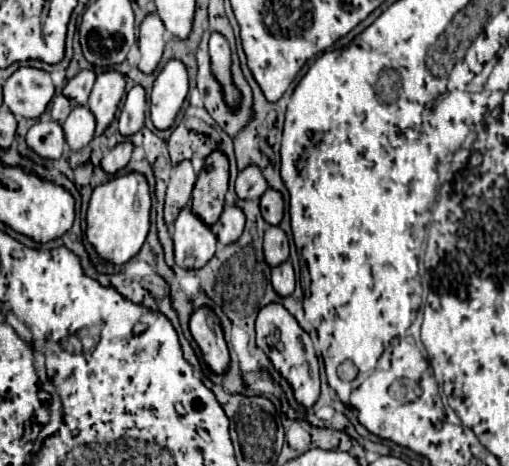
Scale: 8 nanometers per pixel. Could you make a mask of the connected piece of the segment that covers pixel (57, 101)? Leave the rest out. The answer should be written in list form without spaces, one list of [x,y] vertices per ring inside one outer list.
[[[57,94],[53,98],[53,108],[51,108],[51,114],[53,114],[53,120],[57,122],[65,122],[65,118],[69,116],[73,108],[73,102],[69,102],[69,98],[65,98],[63,94]]]

